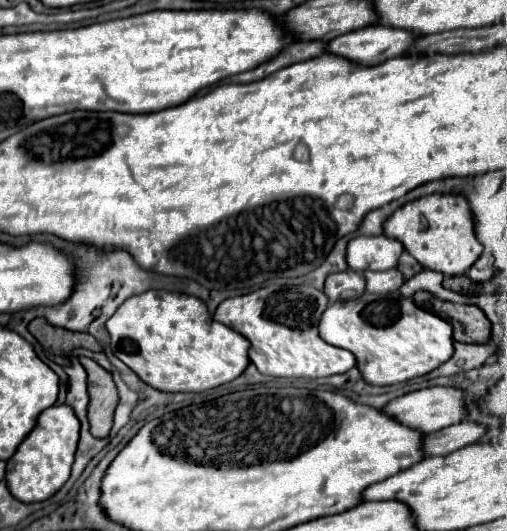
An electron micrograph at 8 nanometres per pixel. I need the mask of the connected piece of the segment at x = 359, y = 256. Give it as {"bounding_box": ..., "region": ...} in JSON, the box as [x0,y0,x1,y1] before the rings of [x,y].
{"bounding_box":[347,236,403,270],"region":[[[357,236],[347,244],[347,264],[351,270],[389,270],[397,266],[403,246],[389,236]]]}

